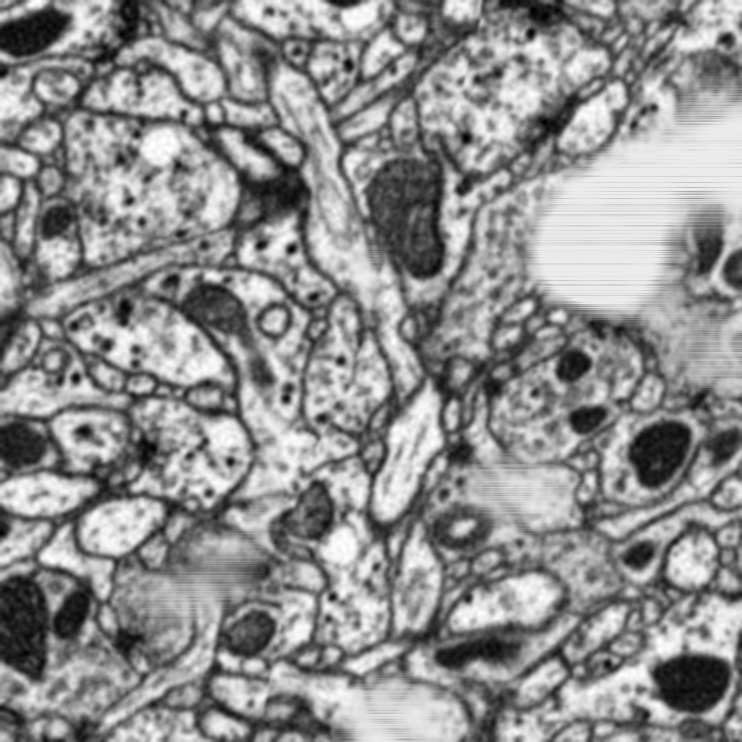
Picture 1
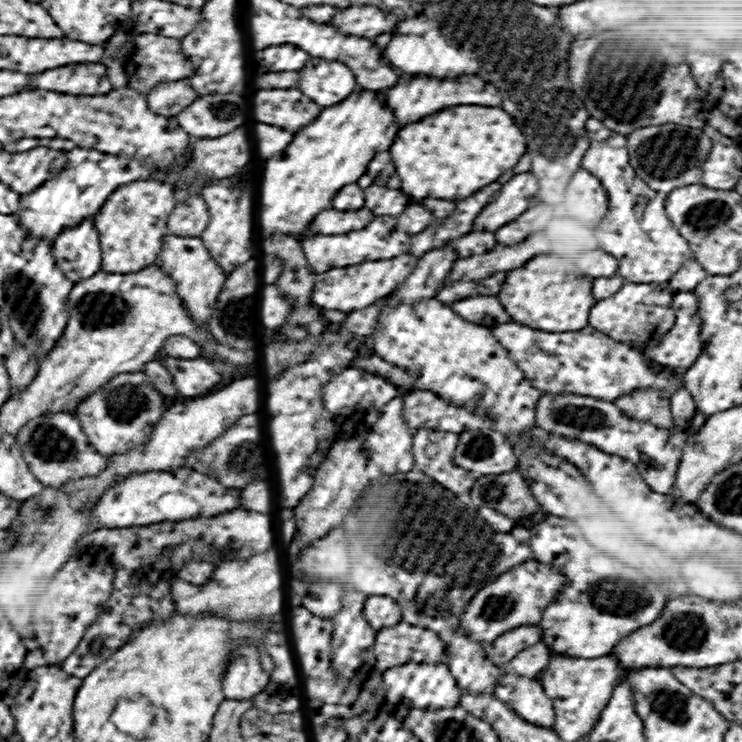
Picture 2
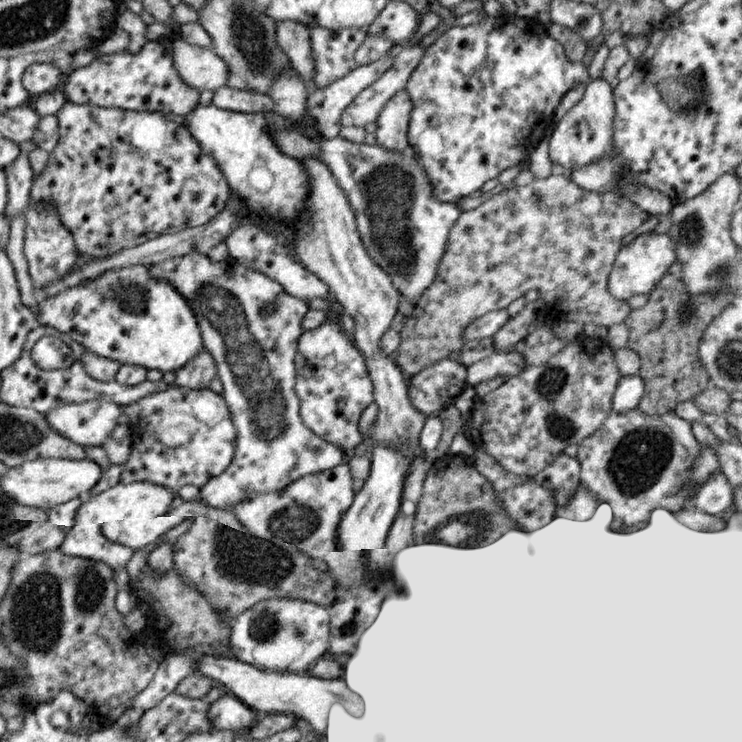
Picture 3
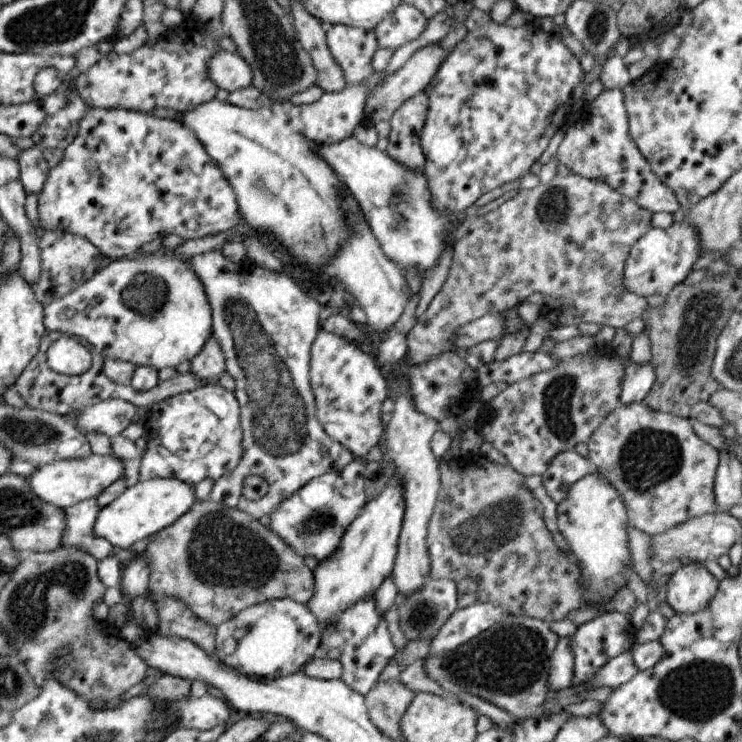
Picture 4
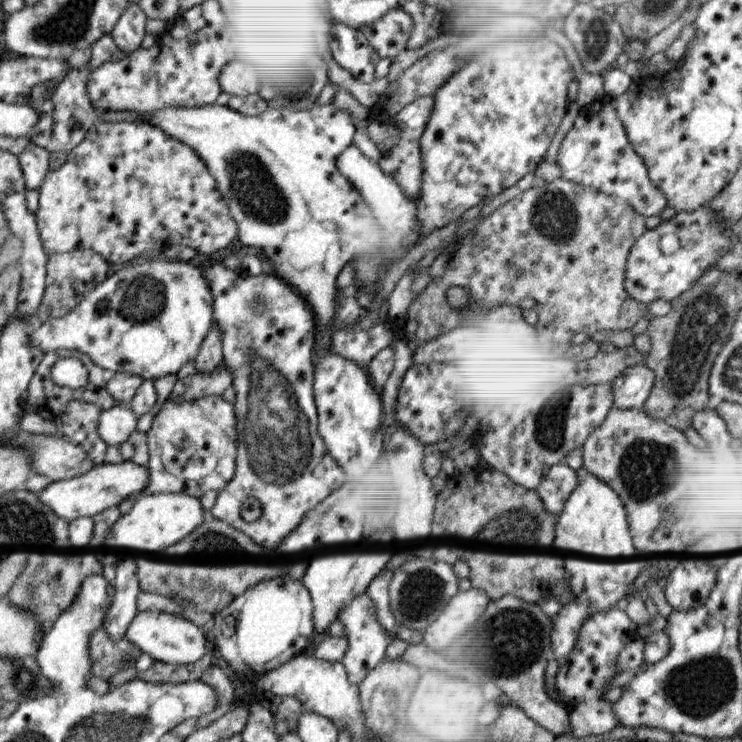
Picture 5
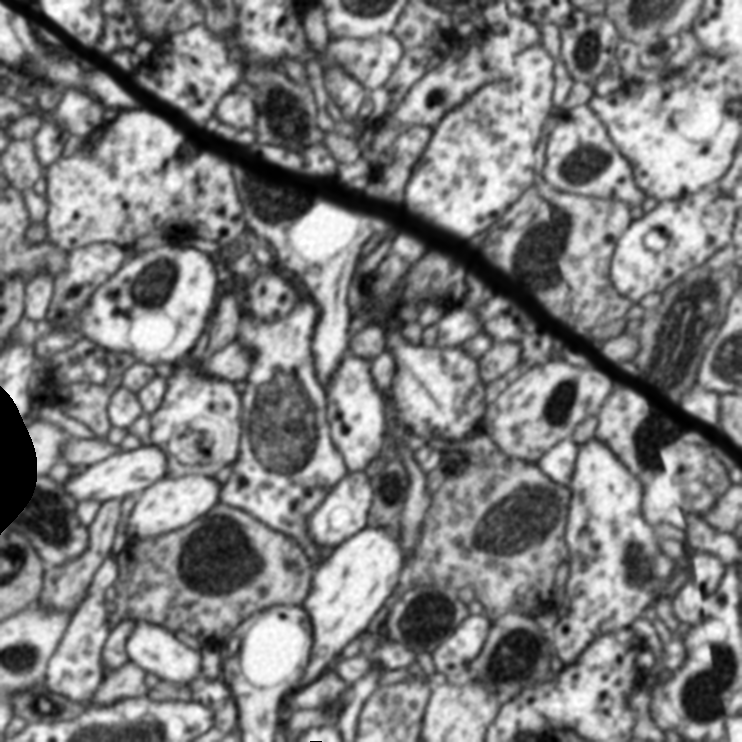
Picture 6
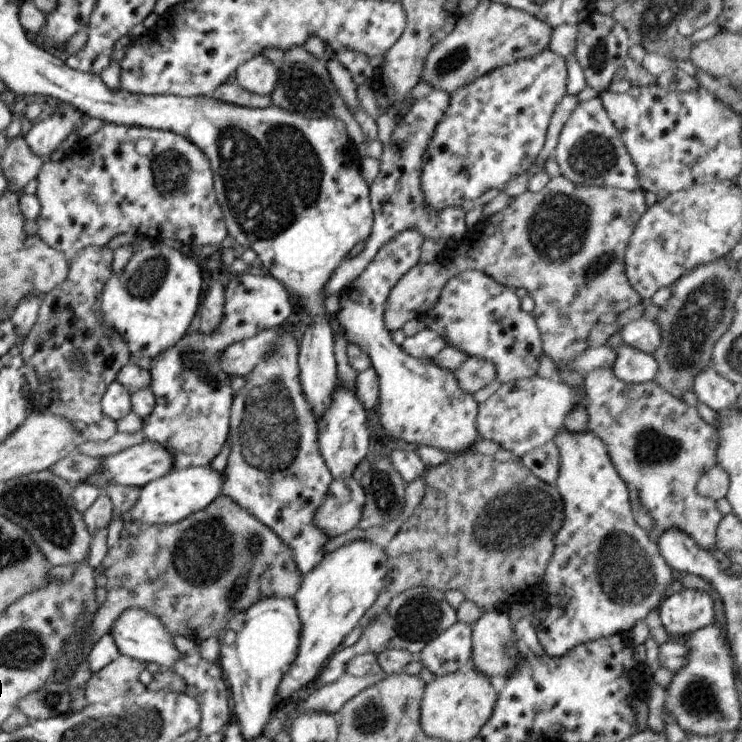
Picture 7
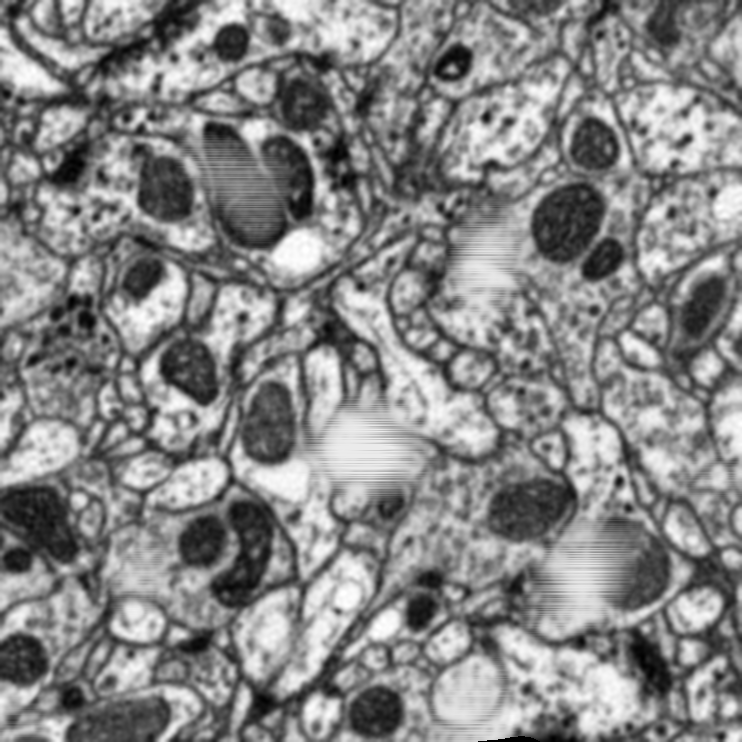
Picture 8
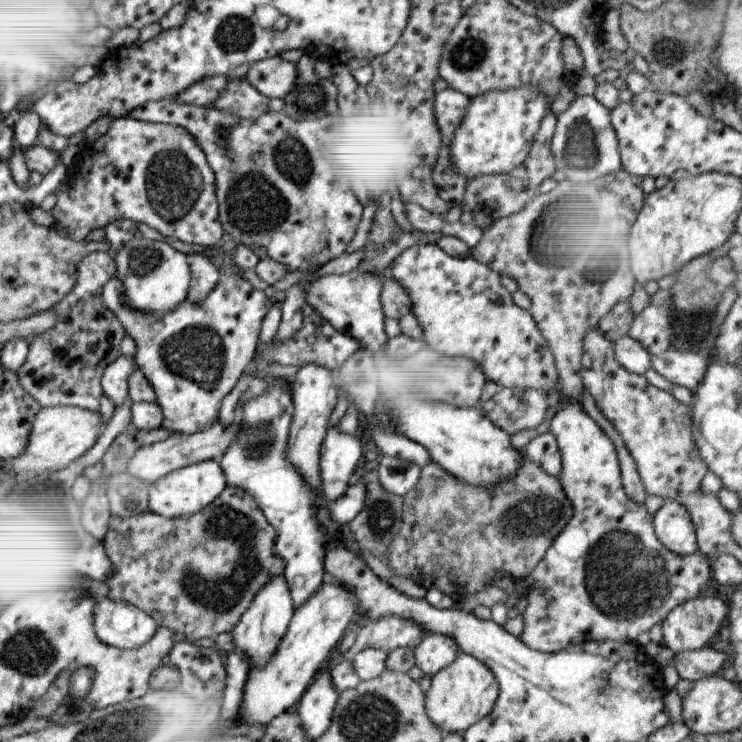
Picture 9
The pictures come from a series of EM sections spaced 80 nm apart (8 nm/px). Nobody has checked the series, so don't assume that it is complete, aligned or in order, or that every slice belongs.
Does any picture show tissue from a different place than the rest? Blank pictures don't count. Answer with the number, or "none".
2

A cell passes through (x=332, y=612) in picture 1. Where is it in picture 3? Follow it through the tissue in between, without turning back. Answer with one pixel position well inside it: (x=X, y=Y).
(x=303, y=522)

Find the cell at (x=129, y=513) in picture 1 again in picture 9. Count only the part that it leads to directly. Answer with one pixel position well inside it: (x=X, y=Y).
(x=183, y=492)

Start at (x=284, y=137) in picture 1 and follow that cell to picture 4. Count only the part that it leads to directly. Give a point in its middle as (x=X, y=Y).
(x=397, y=202)

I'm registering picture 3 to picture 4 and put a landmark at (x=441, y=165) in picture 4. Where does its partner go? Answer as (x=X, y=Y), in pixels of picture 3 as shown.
(x=428, y=165)

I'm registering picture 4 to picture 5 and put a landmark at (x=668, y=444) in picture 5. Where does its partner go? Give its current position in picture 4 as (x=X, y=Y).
(x=668, y=430)

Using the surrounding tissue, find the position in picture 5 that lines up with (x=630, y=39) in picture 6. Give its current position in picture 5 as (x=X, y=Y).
(x=639, y=40)

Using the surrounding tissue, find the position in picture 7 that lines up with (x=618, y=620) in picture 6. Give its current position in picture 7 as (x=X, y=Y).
(x=609, y=621)

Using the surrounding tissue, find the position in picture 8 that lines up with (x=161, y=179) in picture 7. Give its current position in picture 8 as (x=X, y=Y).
(x=155, y=187)

